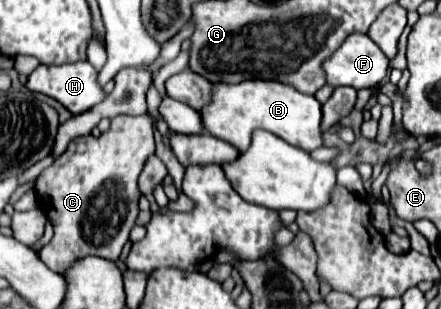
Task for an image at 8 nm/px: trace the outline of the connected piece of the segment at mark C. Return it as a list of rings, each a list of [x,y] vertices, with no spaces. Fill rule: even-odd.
[[[116,116],[108,132],[98,138],[92,134],[70,142],[66,154],[48,166],[34,184],[38,204],[54,226],[52,240],[40,250],[42,262],[50,270],[64,272],[68,266],[88,254],[118,260],[122,246],[128,240],[130,230],[138,218],[138,174],[146,164],[146,158],[154,154],[152,120],[144,116]],[[94,206],[98,212],[94,212]],[[124,210],[126,212],[112,212]]]

